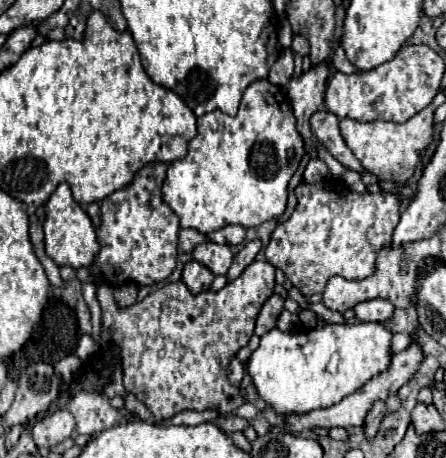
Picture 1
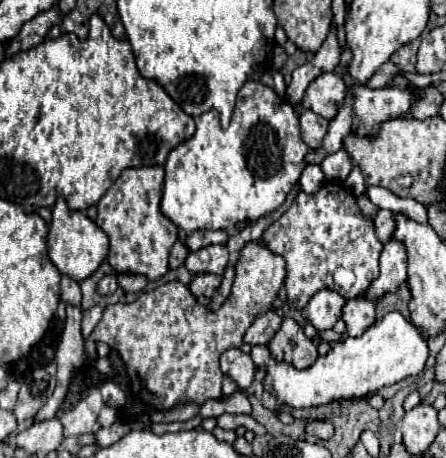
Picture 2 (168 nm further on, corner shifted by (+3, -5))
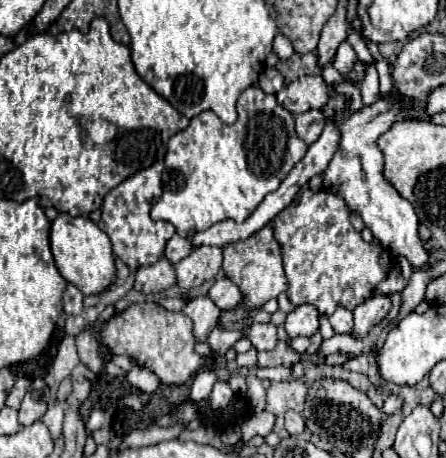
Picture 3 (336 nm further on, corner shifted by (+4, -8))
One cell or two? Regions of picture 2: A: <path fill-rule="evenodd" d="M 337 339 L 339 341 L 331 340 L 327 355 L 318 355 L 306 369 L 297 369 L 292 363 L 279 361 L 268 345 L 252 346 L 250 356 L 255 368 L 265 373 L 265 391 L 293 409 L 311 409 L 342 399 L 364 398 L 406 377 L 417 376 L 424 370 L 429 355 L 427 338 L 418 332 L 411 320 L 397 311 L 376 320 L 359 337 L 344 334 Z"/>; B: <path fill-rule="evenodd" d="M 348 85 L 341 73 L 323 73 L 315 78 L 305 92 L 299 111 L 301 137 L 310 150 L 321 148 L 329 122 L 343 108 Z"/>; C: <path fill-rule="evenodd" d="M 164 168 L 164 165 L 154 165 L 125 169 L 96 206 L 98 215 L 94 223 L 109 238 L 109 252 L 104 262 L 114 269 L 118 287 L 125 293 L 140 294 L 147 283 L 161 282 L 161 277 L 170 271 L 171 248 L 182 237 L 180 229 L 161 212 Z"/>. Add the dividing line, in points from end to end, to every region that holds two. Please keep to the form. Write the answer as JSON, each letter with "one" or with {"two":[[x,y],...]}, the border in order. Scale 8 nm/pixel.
{"A":"one","B":{"two":[[301,110],[309,108],[329,120]]},"C":{"two":[[117,275],[120,272],[138,273],[150,281]]}}

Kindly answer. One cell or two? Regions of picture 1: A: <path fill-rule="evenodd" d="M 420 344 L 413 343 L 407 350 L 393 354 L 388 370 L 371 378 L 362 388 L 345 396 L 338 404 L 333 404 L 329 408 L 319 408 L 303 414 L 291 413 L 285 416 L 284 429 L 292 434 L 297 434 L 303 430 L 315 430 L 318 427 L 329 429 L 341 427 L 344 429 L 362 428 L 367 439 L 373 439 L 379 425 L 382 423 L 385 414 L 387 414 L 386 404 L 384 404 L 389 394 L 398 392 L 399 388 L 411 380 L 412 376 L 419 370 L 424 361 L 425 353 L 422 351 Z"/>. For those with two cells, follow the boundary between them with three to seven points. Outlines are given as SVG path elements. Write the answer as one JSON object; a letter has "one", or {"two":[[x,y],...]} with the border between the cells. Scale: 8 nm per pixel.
{"A":{"two":[[383,401],[378,399],[371,406],[365,416],[363,428]]}}

